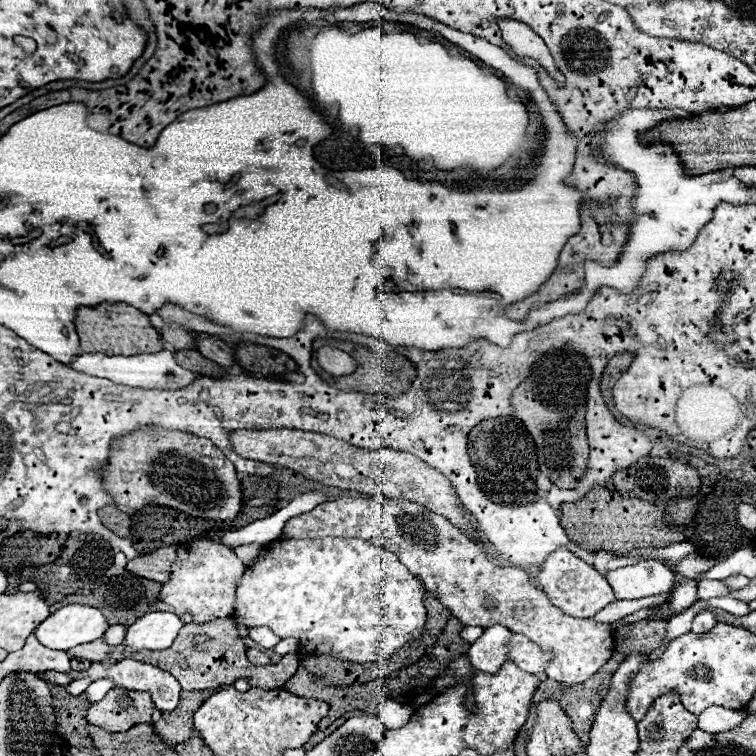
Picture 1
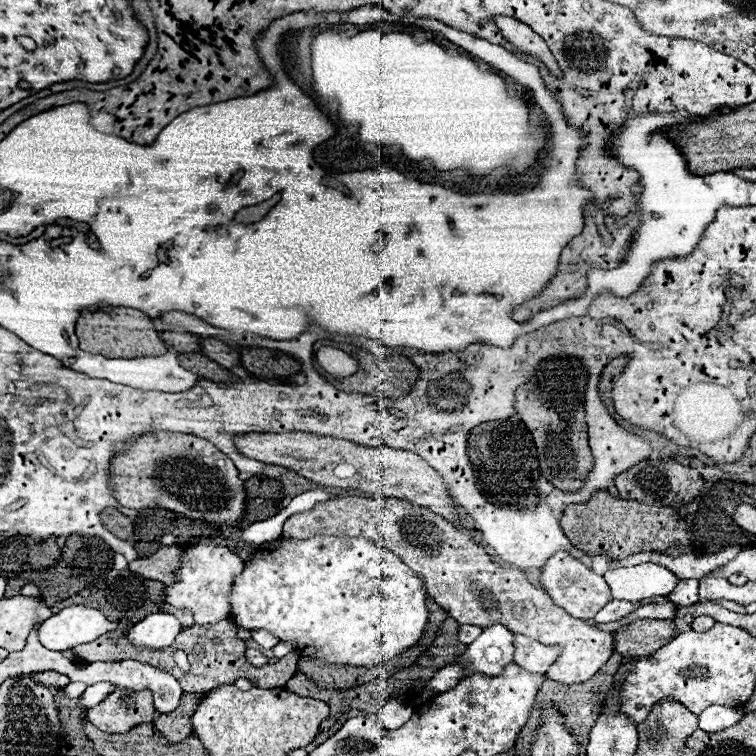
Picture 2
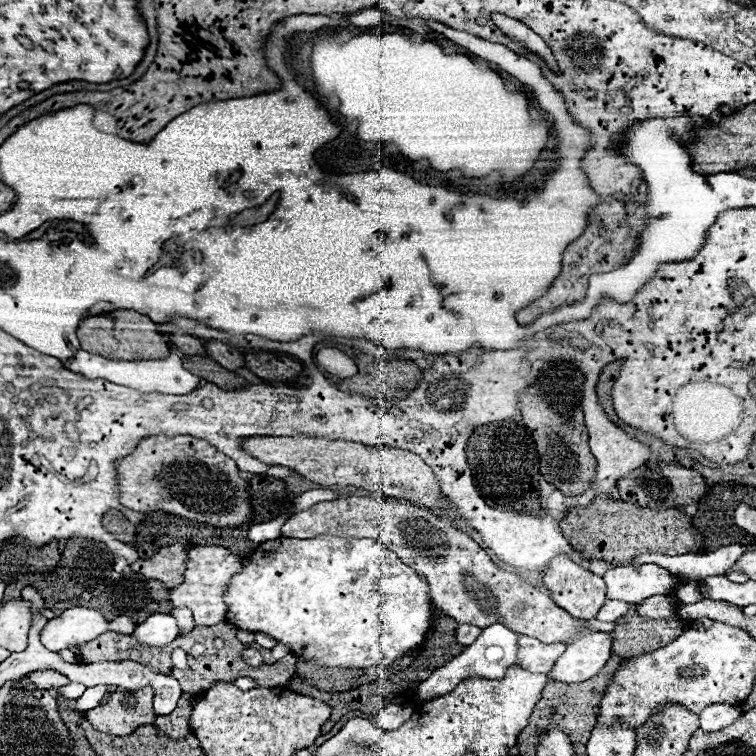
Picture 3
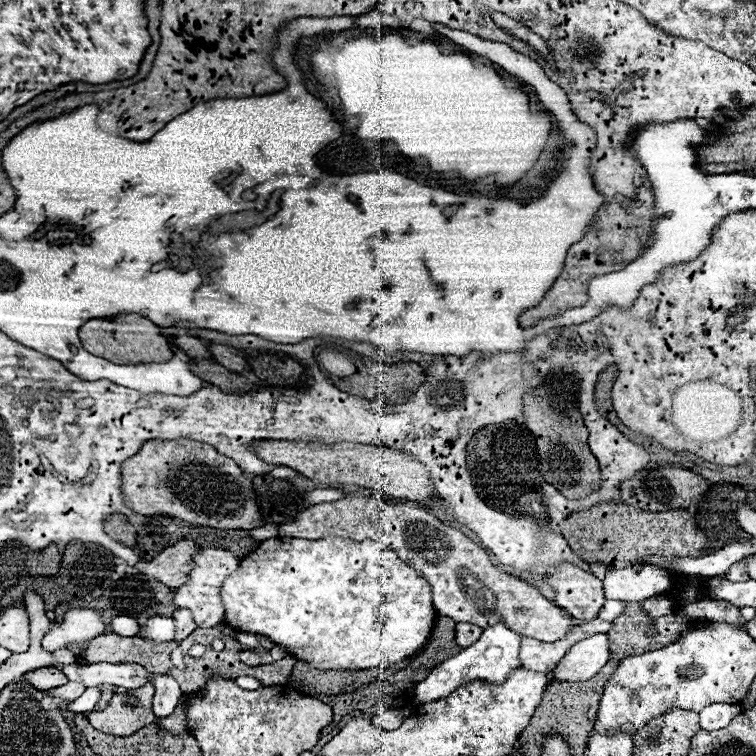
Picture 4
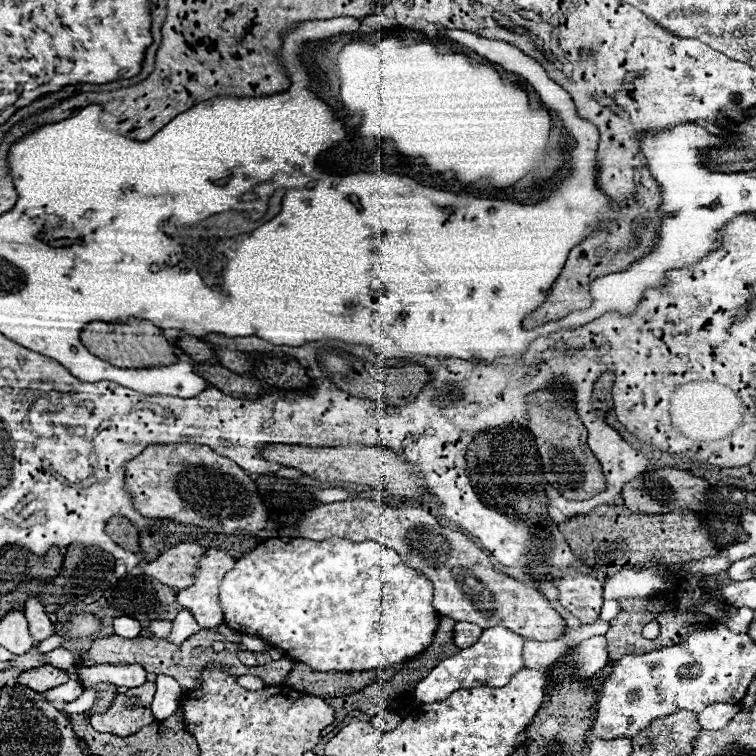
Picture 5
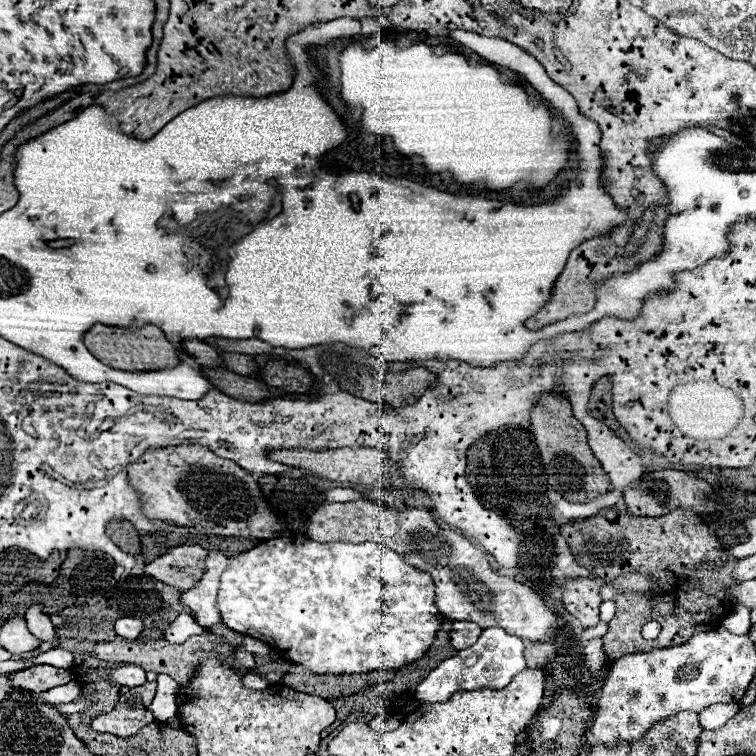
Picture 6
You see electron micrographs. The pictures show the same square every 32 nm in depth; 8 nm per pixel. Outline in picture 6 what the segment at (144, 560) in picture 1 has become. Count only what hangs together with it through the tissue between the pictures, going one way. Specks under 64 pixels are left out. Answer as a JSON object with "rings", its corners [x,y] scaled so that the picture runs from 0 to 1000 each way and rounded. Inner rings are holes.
{"rings":[[[233,722],[222,733],[193,746],[193,759],[209,765],[212,770],[225,770],[238,780],[257,778],[272,754],[275,728],[267,722]]]}

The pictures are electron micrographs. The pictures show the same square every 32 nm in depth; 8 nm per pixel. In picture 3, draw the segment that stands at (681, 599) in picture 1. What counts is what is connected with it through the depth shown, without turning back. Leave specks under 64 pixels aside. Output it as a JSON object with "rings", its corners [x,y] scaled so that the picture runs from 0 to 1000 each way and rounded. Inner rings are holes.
{"rings":[[[913,767],[913,770],[902,772],[902,775],[897,775],[897,778],[894,778],[894,794],[897,794],[899,799],[915,799],[915,796],[929,794],[929,788],[926,788],[926,783],[923,783],[921,767]]]}

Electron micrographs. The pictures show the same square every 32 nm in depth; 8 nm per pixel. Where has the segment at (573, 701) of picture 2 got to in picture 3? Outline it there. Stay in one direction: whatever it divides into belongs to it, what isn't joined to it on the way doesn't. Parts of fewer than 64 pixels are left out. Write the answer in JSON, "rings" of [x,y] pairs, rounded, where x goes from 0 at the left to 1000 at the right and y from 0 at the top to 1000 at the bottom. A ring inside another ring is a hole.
{"rings":[[[810,868],[810,870],[804,873],[804,878],[802,878],[786,897],[780,897],[780,899],[775,899],[775,902],[767,902],[767,905],[749,905],[749,902],[725,899],[722,907],[720,907],[720,913],[717,913],[717,923],[714,923],[714,929],[712,929],[709,937],[706,937],[706,944],[704,944],[704,950],[701,950],[701,958],[698,958],[693,966],[706,968],[706,981],[709,981],[709,974],[714,974],[714,968],[728,958],[729,950],[751,971],[751,976],[754,976],[754,955],[767,955],[767,958],[772,955],[772,958],[775,958],[772,966],[778,966],[780,960],[786,963],[788,950],[791,950],[794,926],[796,926],[796,921],[799,921],[799,913],[802,913],[804,902],[810,899],[812,889],[817,886],[820,876],[823,876],[823,873],[817,873],[817,868]]]}

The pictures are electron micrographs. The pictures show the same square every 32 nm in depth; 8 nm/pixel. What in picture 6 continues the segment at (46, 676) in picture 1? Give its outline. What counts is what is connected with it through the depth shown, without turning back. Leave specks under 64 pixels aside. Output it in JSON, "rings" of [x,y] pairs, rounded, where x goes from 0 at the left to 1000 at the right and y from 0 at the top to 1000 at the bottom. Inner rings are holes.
{"rings":[[[53,878],[53,881],[42,881],[37,886],[19,889],[13,894],[13,899],[16,899],[19,913],[24,910],[24,913],[58,915],[58,913],[66,913],[71,907],[90,905],[95,897],[93,897],[90,886],[79,886],[79,884],[71,884],[63,878]]]}

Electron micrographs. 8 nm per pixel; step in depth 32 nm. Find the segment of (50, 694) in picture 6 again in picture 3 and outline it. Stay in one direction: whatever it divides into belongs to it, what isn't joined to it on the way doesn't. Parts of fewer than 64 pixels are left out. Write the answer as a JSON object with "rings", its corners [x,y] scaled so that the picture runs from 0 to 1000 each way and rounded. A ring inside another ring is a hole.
{"rings":[[[93,902],[87,907],[82,907],[74,913],[75,919],[81,919],[87,925],[103,925],[111,914],[114,907],[102,902]]]}

